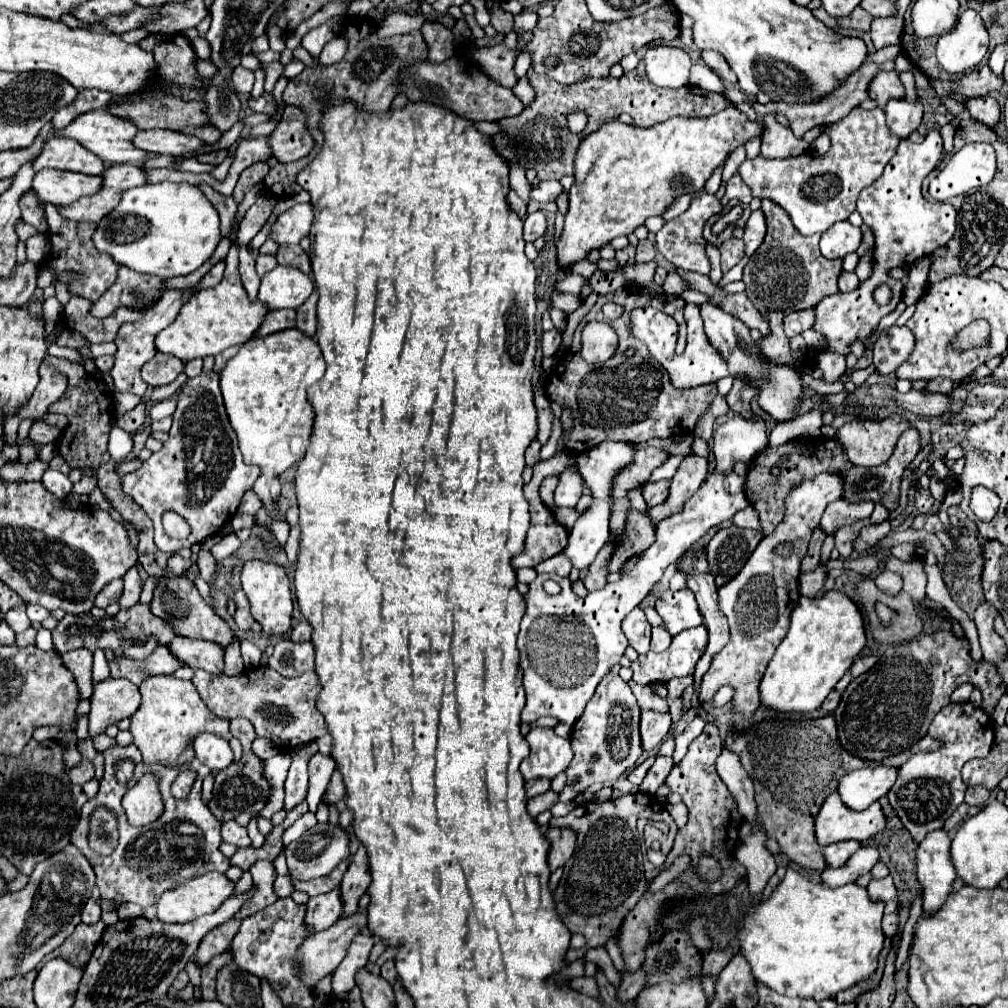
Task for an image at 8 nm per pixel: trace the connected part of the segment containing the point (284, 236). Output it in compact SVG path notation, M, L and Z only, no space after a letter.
M296 203L292 209L284 211L276 223L272 225L270 237L274 241L282 243L300 243L302 237L308 235L314 219L314 207L312 203Z

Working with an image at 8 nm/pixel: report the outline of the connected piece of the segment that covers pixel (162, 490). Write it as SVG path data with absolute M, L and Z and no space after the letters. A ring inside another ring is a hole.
M208 371L208 373L200 373L194 379L188 379L188 383L182 387L182 391L176 397L178 397L178 403L176 403L176 411L172 415L174 423L170 429L170 439L164 443L164 447L158 453L152 453L152 457L146 459L140 469L128 473L122 479L124 491L152 519L154 531L156 531L156 545L160 551L166 551L166 553L176 553L182 547L192 547L192 543L200 543L202 539L216 535L234 517L234 513L242 501L242 495L254 485L254 481L260 475L258 467L244 465L244 461L242 461L242 453L238 449L238 439L236 439L234 429L230 427L230 421L228 421L228 415L224 409L224 399L220 393L220 373ZM168 509L180 513L190 523L192 535L188 539L172 539L164 533L162 513Z

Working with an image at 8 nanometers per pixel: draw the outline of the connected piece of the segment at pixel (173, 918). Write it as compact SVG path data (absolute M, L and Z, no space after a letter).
M218 871L194 877L160 897L156 905L158 919L164 923L188 923L190 919L210 915L234 893L234 885Z

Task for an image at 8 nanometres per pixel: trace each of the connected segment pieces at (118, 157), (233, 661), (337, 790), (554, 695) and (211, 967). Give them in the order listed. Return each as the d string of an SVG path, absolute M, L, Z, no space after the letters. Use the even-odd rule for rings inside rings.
M98 109L98 111L88 111L84 115L80 115L78 119L74 119L68 127L56 131L54 135L64 135L64 137L72 137L76 141L80 141L88 151L96 153L102 161L110 161L112 165L116 163L140 163L142 159L156 159L160 155L150 155L150 151L142 151L138 147L134 147L134 135L140 129L134 127L134 123L130 123L128 119L118 119L116 115L110 115L106 109Z
M236 636L235 643L232 643L226 648L226 653L224 656L224 673L226 675L238 675L238 673L241 673L244 669L244 663L241 659L241 653L240 653L240 640Z
M336 771L330 779L330 785L326 789L324 799L326 799L326 803L334 803L334 801L340 801L344 795L346 795L346 791L344 791L344 783L342 783L342 773Z
M714 471L695 495L684 503L678 515L670 515L670 519L658 523L656 543L644 551L638 565L620 581L608 583L604 589L588 593L584 599L572 593L566 577L548 577L548 573L542 573L528 583L528 593L524 595L526 613L518 633L520 667L526 691L526 707L520 713L522 721L534 723L538 717L550 715L562 723L574 723L582 715L602 677L622 659L624 649L628 647L622 633L622 619L654 589L668 565L676 563L712 527L732 519L748 505L746 495L726 493L724 479ZM734 499L744 499L744 503L732 503ZM546 579L554 579L562 591L558 595L548 595L542 589Z
M224 953L222 955L216 955L210 963L206 963L206 967L202 967L202 985L200 985L200 991L202 991L202 997L204 999L216 999L216 973L220 967L224 967L226 963L230 963L232 957L226 957Z

